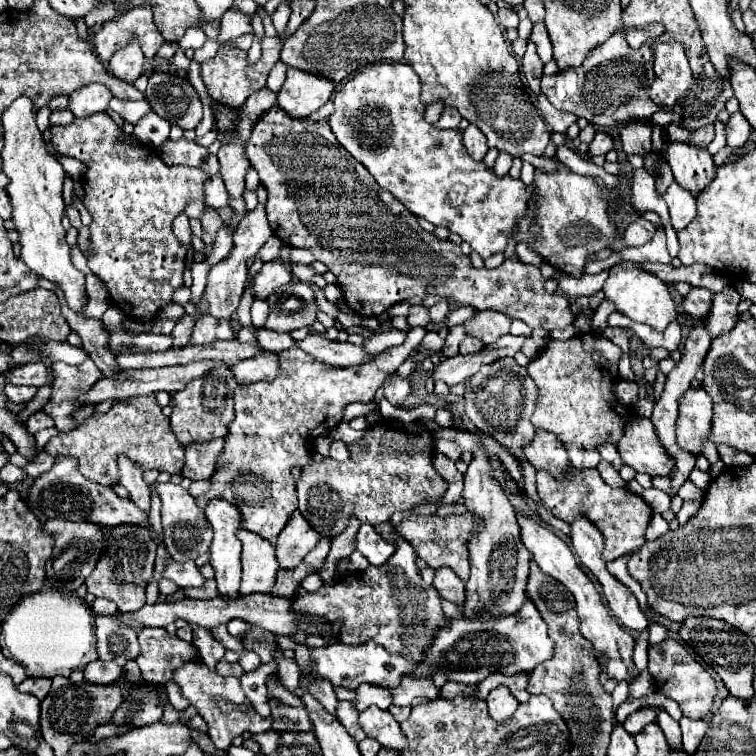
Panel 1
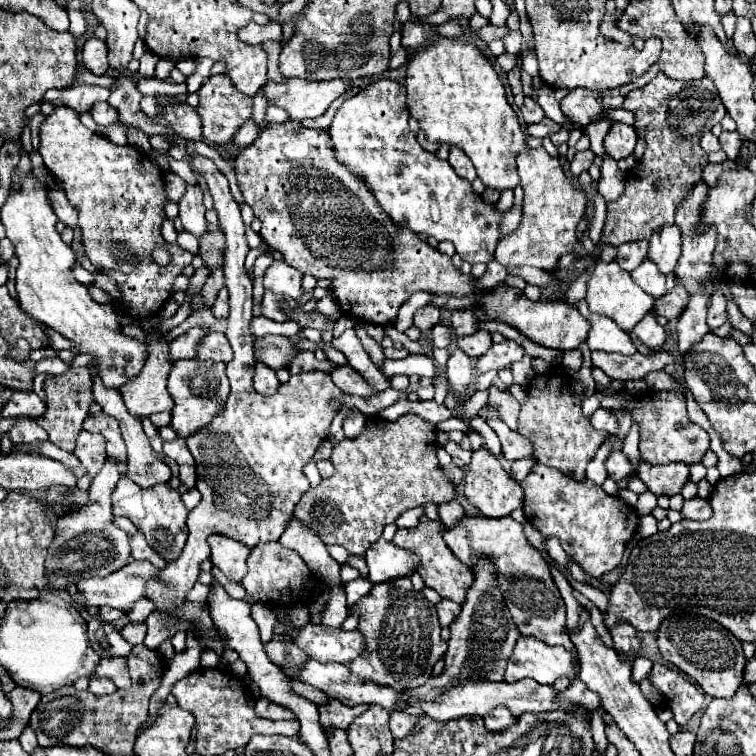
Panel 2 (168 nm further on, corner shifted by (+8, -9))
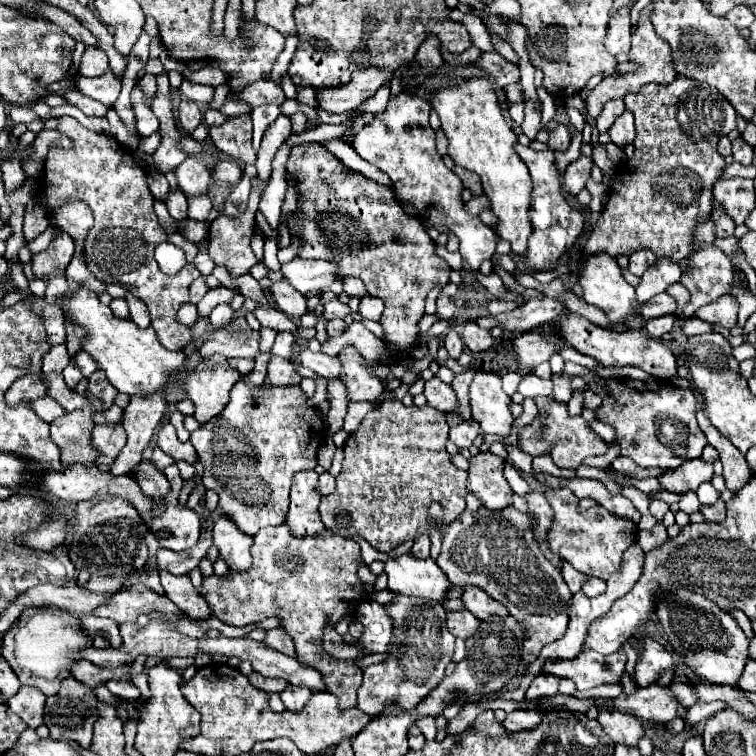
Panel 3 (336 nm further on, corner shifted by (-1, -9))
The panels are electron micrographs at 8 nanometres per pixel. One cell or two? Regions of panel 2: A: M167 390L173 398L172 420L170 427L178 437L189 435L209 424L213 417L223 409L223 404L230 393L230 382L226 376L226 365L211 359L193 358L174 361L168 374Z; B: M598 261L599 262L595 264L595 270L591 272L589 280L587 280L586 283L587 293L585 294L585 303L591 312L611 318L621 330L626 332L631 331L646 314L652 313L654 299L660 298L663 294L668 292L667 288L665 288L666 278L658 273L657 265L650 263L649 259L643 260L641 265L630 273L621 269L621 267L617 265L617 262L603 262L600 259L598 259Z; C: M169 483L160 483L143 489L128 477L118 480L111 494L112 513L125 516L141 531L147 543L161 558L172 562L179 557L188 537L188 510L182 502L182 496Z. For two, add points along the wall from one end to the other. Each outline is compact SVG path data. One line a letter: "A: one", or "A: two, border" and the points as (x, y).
A: one
B: two, border (630, 273), (630, 277), (654, 298)
C: one

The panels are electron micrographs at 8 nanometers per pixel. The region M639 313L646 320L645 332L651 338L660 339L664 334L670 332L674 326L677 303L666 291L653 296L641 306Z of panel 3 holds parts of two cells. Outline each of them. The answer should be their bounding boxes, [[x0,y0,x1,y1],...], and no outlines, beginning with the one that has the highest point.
[[638,291,677,321],[644,315,677,339]]

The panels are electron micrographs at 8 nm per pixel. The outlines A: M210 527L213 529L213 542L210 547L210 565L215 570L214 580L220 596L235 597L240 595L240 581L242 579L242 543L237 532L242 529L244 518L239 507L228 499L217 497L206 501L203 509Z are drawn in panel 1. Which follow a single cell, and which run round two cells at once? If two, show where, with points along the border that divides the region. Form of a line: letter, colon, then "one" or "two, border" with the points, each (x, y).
A: one

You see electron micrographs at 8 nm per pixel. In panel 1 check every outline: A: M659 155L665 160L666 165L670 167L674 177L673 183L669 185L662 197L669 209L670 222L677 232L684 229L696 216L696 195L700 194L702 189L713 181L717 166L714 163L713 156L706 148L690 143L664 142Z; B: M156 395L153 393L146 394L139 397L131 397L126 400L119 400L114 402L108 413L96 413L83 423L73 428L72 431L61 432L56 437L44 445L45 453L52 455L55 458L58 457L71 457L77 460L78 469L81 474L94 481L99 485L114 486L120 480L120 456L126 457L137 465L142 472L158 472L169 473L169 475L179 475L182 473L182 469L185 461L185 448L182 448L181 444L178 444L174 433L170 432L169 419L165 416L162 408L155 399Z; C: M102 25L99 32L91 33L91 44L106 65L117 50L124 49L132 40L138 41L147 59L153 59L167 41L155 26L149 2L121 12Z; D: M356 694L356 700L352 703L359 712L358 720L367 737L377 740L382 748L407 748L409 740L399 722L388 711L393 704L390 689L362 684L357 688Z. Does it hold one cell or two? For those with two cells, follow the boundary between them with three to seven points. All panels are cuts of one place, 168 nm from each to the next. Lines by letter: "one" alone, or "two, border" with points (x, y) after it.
A: two, border (673, 180), (687, 188), (695, 196)
B: one
C: one
D: two, border (387, 710), (371, 705), (359, 712)

